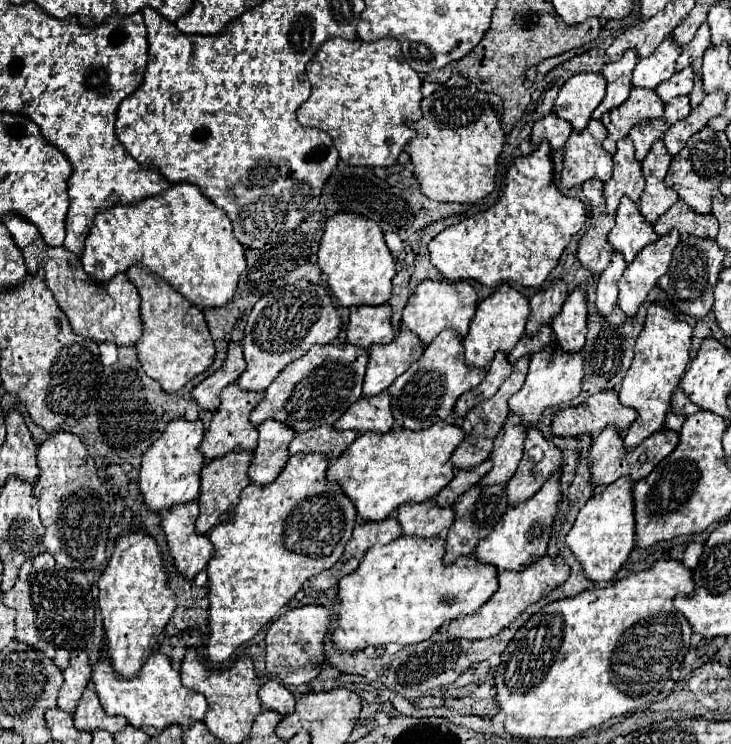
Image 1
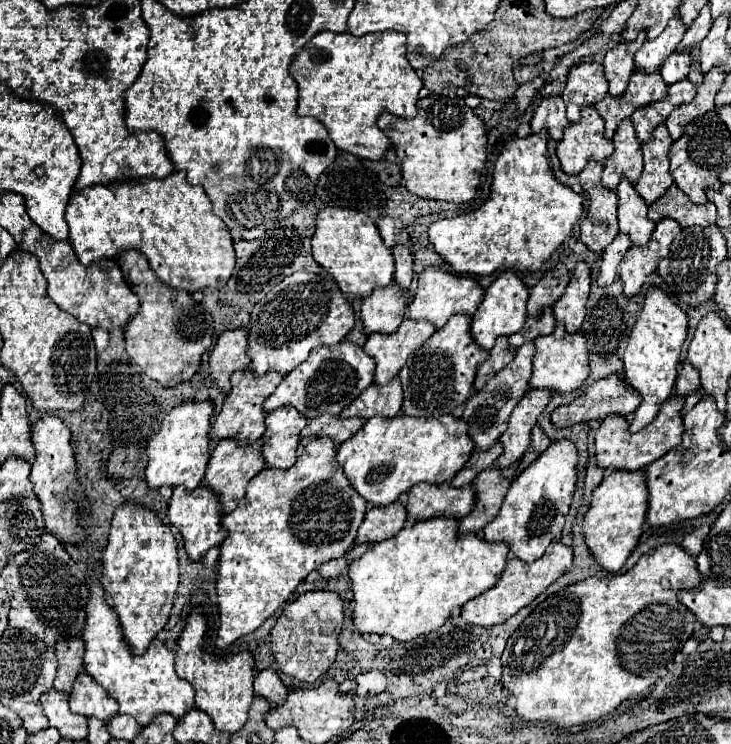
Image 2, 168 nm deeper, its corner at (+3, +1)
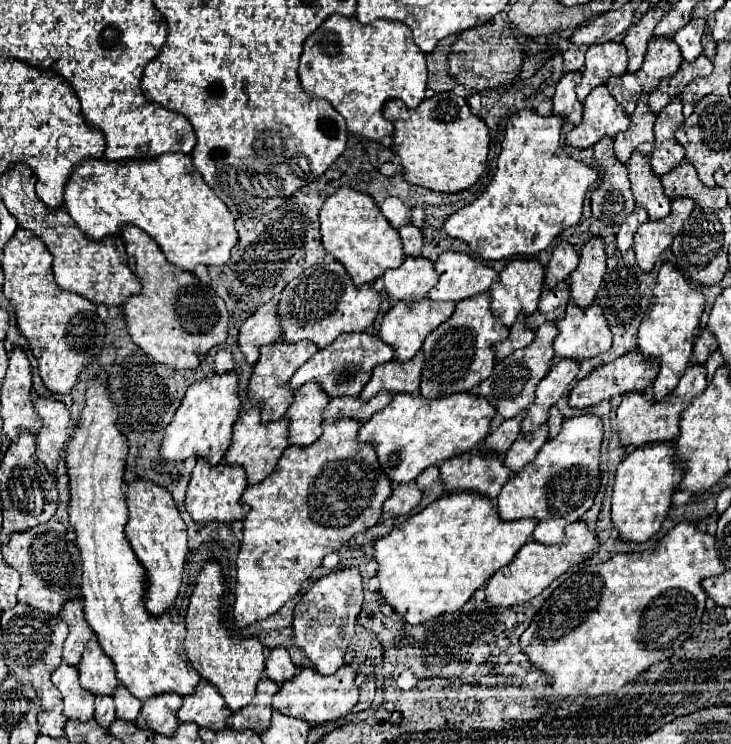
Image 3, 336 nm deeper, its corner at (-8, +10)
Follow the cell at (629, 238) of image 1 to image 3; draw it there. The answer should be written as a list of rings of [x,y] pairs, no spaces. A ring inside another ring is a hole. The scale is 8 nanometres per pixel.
[[[635,151],[627,161],[631,191],[635,195],[635,203],[645,207],[651,219],[663,219],[669,213],[669,201],[663,193],[659,177],[653,173],[649,157]]]

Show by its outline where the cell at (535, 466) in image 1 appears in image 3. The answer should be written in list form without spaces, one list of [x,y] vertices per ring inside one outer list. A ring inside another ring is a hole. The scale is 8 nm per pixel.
[[[551,407],[549,421],[547,421],[547,425],[549,425],[549,437],[555,437],[555,435],[559,433],[561,423],[563,423],[563,415],[561,415],[561,411],[559,411],[557,407]]]

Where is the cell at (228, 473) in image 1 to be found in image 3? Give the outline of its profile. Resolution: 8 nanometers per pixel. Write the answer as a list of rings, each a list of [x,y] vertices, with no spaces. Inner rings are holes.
[[[253,405],[243,415],[239,415],[239,419],[233,427],[233,443],[227,449],[223,461],[229,465],[233,465],[233,463],[241,465],[247,471],[249,485],[255,485],[273,473],[279,457],[289,447],[287,439],[289,439],[289,421],[285,417],[281,417],[277,421],[263,423],[261,421],[261,405]]]

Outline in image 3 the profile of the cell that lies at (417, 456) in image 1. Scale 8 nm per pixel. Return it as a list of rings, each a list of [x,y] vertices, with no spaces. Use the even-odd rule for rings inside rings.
[[[419,393],[393,395],[391,403],[375,413],[359,429],[359,441],[371,443],[383,471],[393,483],[411,483],[423,469],[473,449],[491,427],[495,407],[471,393],[453,393],[439,399],[423,399]]]

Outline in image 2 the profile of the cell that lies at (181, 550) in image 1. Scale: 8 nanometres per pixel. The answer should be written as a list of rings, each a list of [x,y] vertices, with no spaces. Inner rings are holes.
[[[184,486],[176,488],[174,490],[174,496],[168,504],[168,520],[172,526],[176,526],[184,538],[184,546],[186,546],[186,552],[188,552],[188,558],[192,562],[200,560],[210,548],[218,546],[224,538],[226,538],[226,530],[220,526],[220,502],[218,502],[218,496],[206,488],[206,486],[198,486],[196,490],[188,492],[184,490]]]

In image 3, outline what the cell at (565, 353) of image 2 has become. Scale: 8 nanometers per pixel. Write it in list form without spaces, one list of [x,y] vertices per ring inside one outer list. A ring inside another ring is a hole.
[[[569,303],[565,317],[555,321],[555,325],[559,329],[555,339],[555,361],[583,361],[605,353],[611,347],[613,335],[599,303],[591,303],[585,309]]]

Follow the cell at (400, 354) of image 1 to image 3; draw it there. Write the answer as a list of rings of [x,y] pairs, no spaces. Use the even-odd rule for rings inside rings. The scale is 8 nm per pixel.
[[[421,299],[415,301],[413,305],[399,301],[395,303],[383,317],[381,323],[381,341],[385,341],[387,345],[391,345],[395,349],[395,359],[397,361],[407,361],[411,359],[423,345],[425,337],[437,329],[441,323],[445,323],[455,311],[455,303],[453,301],[431,301],[431,299]]]

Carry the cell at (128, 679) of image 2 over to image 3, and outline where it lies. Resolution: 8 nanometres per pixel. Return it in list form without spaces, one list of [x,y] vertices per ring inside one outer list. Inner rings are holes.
[[[99,373],[93,381],[87,383],[85,393],[85,407],[79,415],[79,421],[73,425],[73,433],[65,447],[65,463],[69,475],[69,523],[77,535],[77,547],[81,551],[81,569],[83,569],[83,613],[87,623],[93,627],[105,655],[111,657],[117,669],[117,679],[125,685],[137,699],[147,701],[159,693],[179,693],[189,695],[199,683],[199,673],[191,667],[185,651],[185,623],[173,623],[169,611],[159,617],[153,617],[145,609],[145,587],[147,575],[145,567],[133,553],[123,529],[127,523],[127,501],[125,501],[125,487],[123,487],[123,471],[125,471],[125,457],[127,457],[127,439],[117,429],[117,405],[107,395],[107,375]]]

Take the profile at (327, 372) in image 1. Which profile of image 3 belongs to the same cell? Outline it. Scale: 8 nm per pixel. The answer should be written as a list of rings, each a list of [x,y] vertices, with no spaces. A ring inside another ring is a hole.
[[[343,333],[331,345],[319,349],[291,379],[291,389],[299,389],[307,381],[317,381],[327,391],[329,397],[341,395],[359,395],[361,389],[371,379],[375,365],[391,361],[395,357],[393,347],[383,343],[379,337],[369,333]]]

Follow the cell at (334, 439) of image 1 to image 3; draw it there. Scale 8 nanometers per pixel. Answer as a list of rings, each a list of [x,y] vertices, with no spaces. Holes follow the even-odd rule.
[[[379,393],[367,401],[361,401],[359,397],[335,397],[327,405],[323,417],[351,417],[357,421],[369,421],[371,415],[387,407],[393,393]]]

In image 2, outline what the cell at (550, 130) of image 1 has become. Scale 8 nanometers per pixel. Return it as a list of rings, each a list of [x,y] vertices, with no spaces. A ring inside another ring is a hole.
[[[550,96],[542,100],[538,110],[534,112],[534,118],[530,122],[532,132],[540,132],[542,128],[548,130],[548,136],[552,140],[562,140],[562,130],[568,126],[566,120],[566,106],[560,96]]]

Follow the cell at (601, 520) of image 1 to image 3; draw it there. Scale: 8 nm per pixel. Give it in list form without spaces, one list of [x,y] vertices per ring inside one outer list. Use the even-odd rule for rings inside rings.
[[[673,441],[643,445],[631,451],[617,467],[613,485],[613,527],[625,541],[643,543],[661,529],[671,507],[671,497],[679,489],[685,465],[675,463]]]

